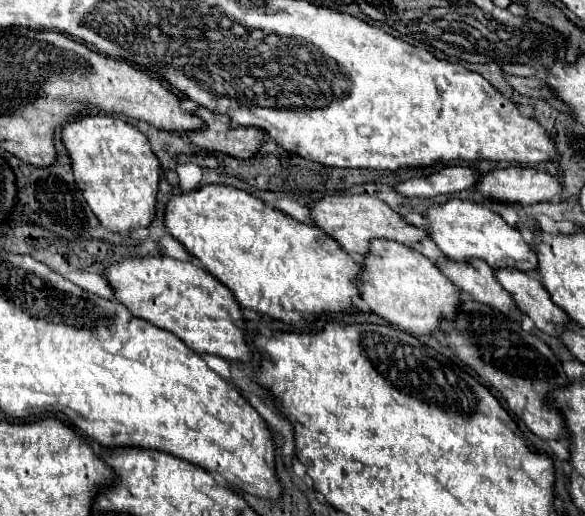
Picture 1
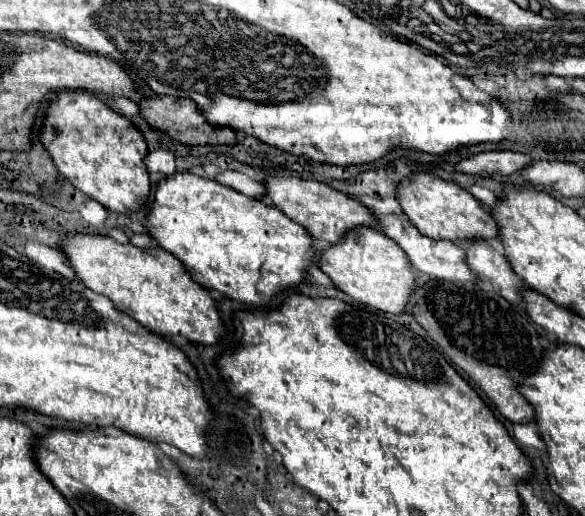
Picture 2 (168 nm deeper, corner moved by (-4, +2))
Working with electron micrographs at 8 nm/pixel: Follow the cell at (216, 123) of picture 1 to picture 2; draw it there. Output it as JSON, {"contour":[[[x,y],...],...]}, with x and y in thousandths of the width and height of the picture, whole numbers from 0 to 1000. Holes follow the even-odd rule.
{"contour":[[[253,188],[236,196],[239,219],[250,227],[250,234],[270,250],[284,250],[304,277],[318,273],[318,258],[325,242],[345,242],[349,223],[335,207],[328,192],[315,188]]]}

